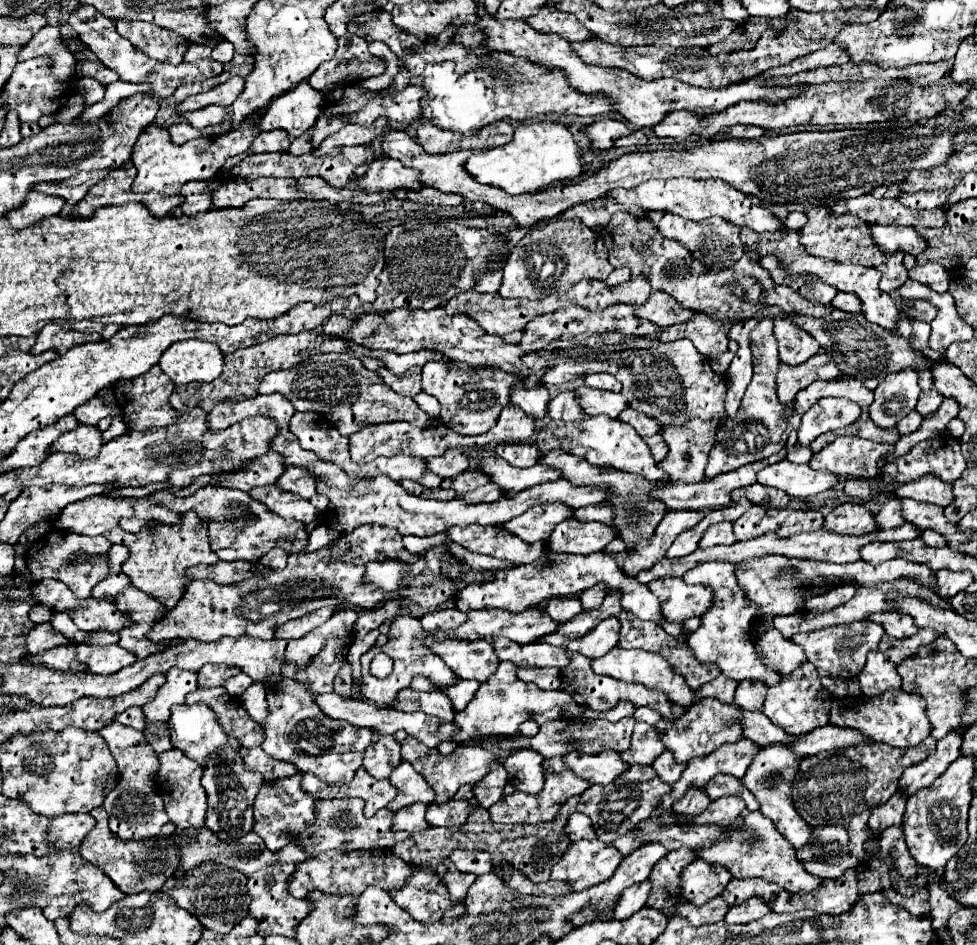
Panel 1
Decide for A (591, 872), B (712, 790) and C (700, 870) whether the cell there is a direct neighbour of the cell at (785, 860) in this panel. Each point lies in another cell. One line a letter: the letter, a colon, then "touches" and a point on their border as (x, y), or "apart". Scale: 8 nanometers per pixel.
A: touches (617, 849)
B: touches (751, 810)
C: touches (716, 865)

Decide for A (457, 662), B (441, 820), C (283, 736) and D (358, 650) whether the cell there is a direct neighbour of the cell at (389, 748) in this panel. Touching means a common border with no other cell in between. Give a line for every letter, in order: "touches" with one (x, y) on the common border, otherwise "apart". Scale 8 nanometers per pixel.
A: apart
B: apart
C: touches (364, 752)
D: apart

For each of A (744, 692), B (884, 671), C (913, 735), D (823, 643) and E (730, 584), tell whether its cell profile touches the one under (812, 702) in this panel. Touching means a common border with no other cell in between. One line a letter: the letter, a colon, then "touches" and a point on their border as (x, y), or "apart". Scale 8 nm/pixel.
A: touches (764, 698)
B: apart
C: touches (829, 709)
D: touches (815, 667)
E: touches (777, 683)

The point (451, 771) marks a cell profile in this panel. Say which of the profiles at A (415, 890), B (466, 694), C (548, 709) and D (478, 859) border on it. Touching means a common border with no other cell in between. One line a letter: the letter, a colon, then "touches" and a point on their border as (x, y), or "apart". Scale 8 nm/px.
A: apart
B: apart
C: touches (468, 743)
D: apart

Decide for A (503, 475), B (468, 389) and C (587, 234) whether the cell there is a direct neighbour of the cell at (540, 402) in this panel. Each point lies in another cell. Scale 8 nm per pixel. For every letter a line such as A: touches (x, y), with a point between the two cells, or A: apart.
A: apart
B: touches (510, 388)
C: apart

